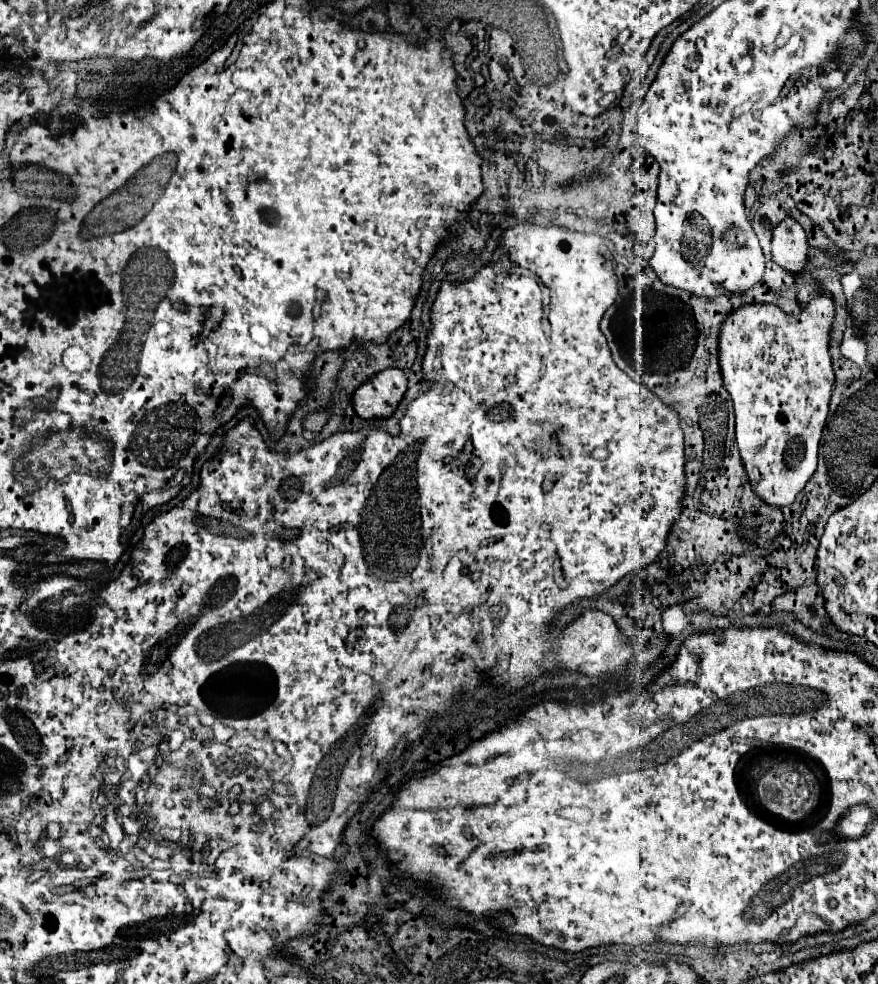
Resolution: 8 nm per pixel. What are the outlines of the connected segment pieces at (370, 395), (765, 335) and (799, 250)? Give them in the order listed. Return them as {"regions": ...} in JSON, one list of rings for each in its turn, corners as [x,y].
{"regions":[[[[388,368],[362,382],[352,396],[352,404],[360,418],[384,418],[396,410],[404,392],[404,370]]],[[[824,290],[824,298],[812,300],[798,316],[785,313],[781,308],[774,304],[744,304],[724,316],[724,322],[720,322],[720,338],[718,338],[718,352],[720,352],[720,372],[724,380],[724,388],[732,396],[732,402],[735,414],[735,438],[738,450],[740,452],[744,470],[748,474],[748,480],[752,482],[752,492],[760,496],[760,500],[768,502],[770,506],[790,506],[800,490],[804,490],[806,482],[812,478],[816,472],[816,456],[818,456],[818,444],[822,436],[822,428],[828,418],[828,402],[830,402],[830,392],[834,388],[834,372],[832,372],[832,362],[828,354],[828,332],[830,324],[834,320],[834,308],[832,308],[832,296],[828,290]]],[[[786,218],[774,228],[772,256],[782,268],[788,268],[792,272],[804,270],[808,256],[808,238],[804,234],[804,228],[794,218]]]]}

